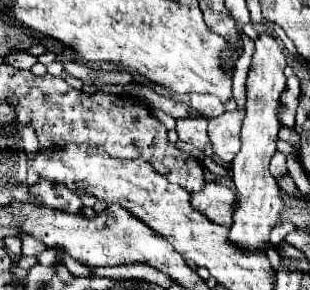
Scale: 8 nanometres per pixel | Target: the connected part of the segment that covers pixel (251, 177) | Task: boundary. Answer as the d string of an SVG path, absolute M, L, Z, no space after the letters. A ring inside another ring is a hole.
M261 34L255 40L255 54L251 72L247 76L247 116L241 126L241 150L231 162L231 174L237 188L237 212L233 216L233 226L229 230L229 238L239 248L261 248L267 250L269 246L269 232L279 222L283 210L283 198L277 186L277 180L269 174L269 160L275 154L277 134L279 134L279 120L277 120L277 106L279 96L285 88L283 70L287 66L283 48L277 40L269 34Z

